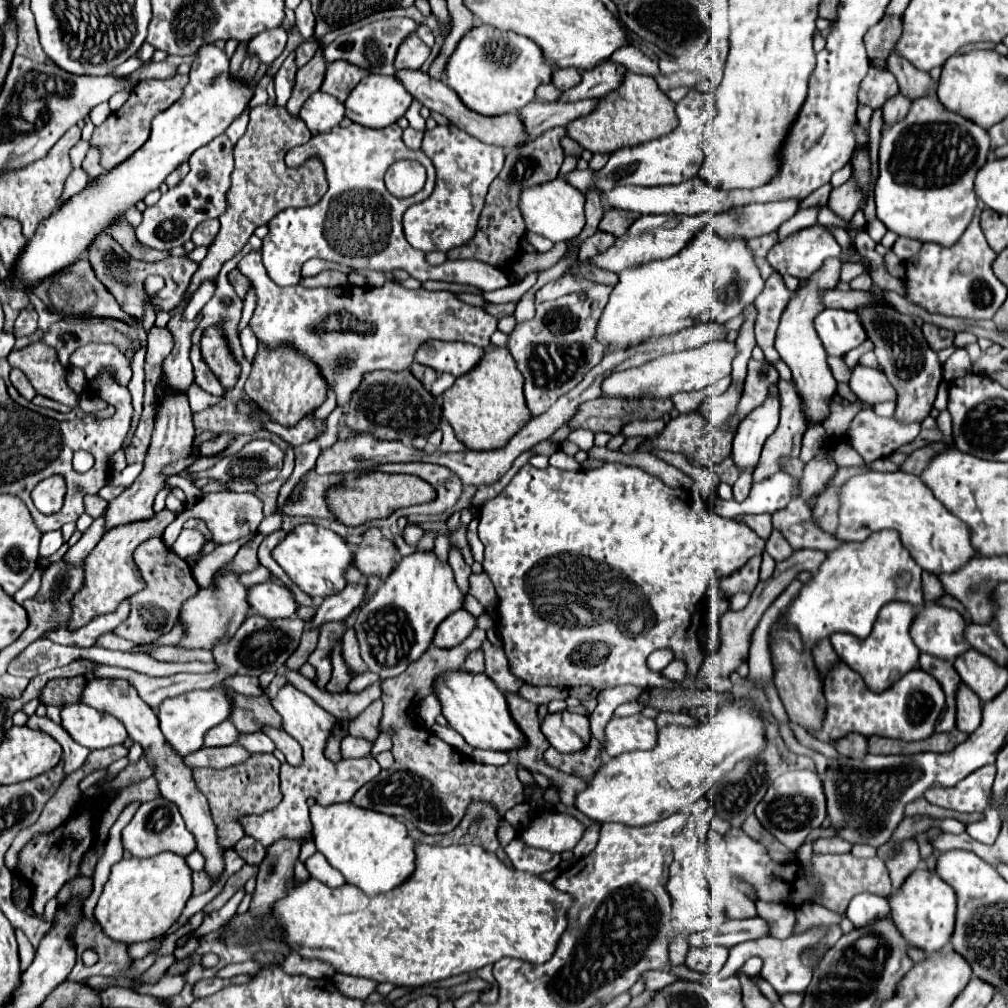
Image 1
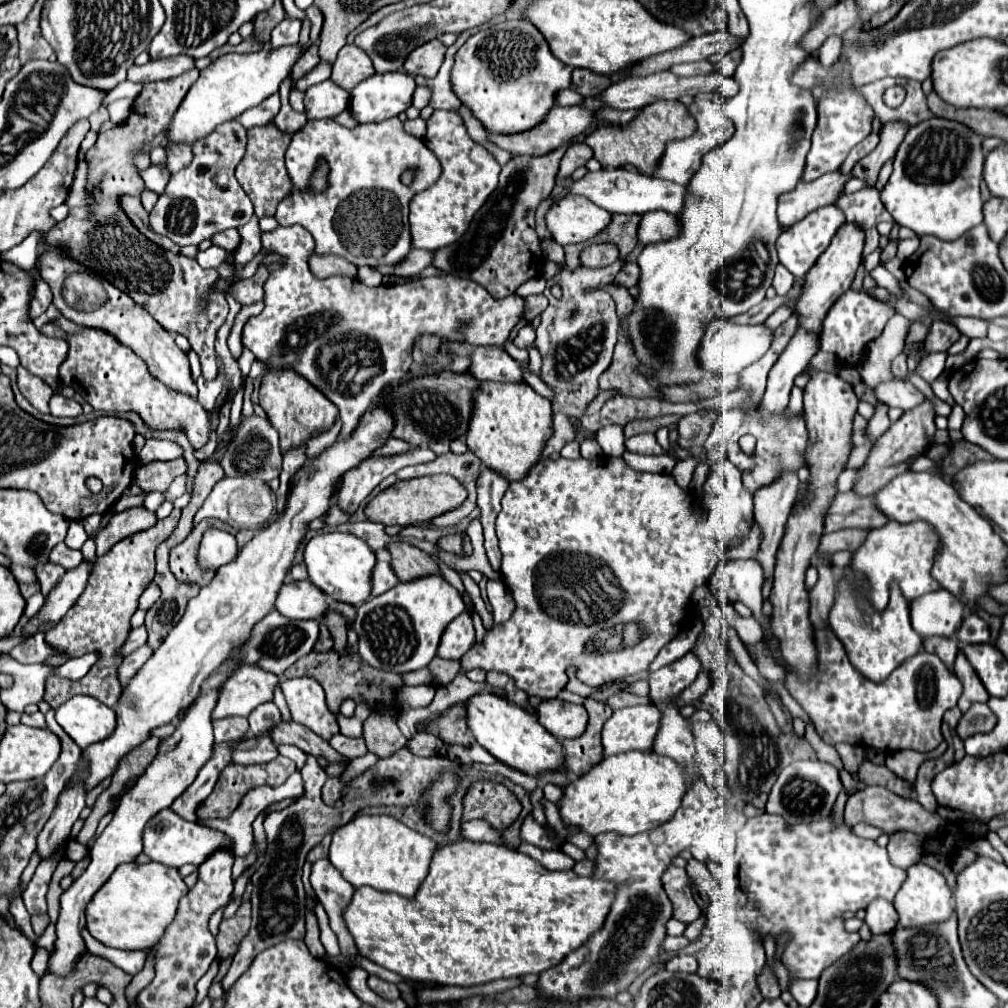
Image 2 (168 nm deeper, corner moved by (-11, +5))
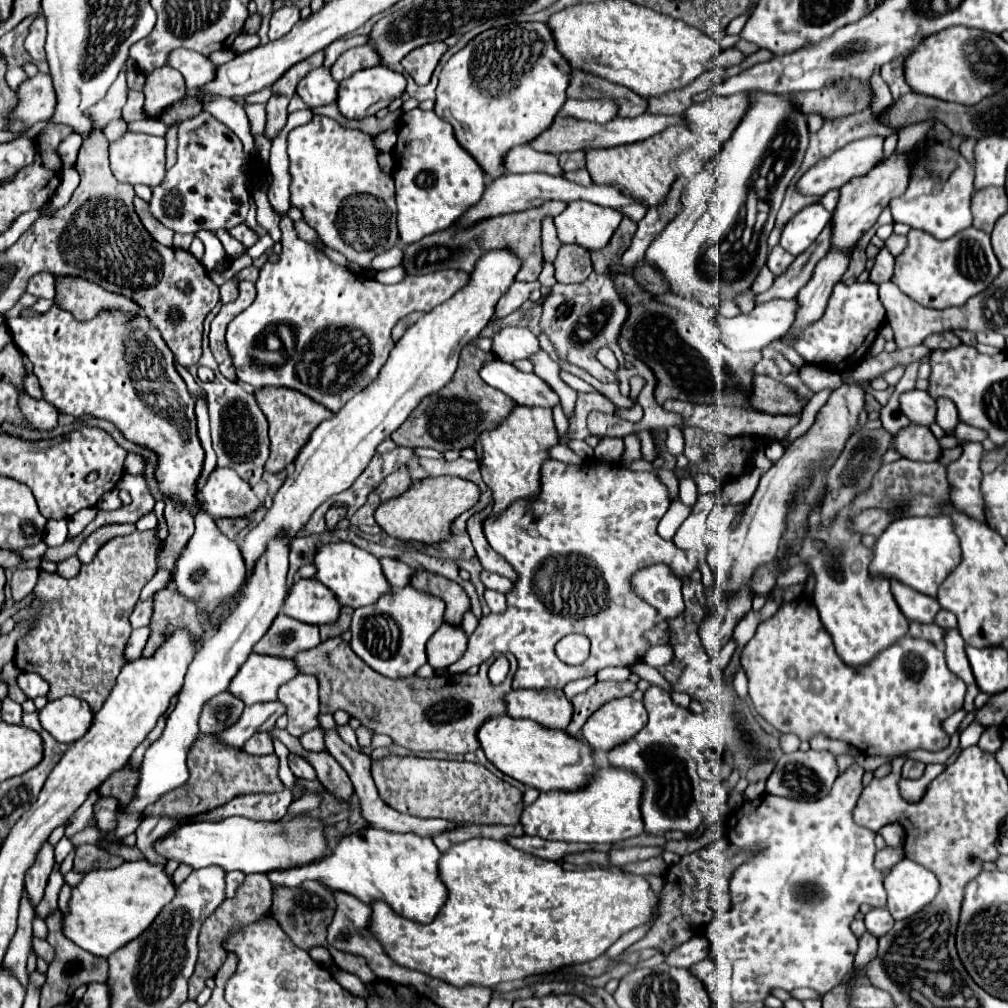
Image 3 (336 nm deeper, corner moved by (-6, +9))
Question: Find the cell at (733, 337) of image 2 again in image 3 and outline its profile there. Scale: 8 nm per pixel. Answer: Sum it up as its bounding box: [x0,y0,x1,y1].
[715,300,797,352]

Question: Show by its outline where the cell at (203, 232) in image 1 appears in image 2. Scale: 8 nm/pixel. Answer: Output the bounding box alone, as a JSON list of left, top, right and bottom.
[212,230,242,252]

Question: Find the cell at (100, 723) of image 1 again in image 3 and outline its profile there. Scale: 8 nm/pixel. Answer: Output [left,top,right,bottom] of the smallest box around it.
[39,696,93,744]

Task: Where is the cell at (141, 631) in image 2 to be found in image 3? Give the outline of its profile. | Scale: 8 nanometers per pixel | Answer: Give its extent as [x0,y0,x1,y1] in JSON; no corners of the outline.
[129,598,151,628]

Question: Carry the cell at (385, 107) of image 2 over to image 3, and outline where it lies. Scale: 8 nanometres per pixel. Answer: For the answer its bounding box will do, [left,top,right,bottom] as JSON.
[337,64,407,118]

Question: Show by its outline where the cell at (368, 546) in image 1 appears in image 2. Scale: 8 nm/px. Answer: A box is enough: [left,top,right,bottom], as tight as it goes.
[388,542,442,582]

